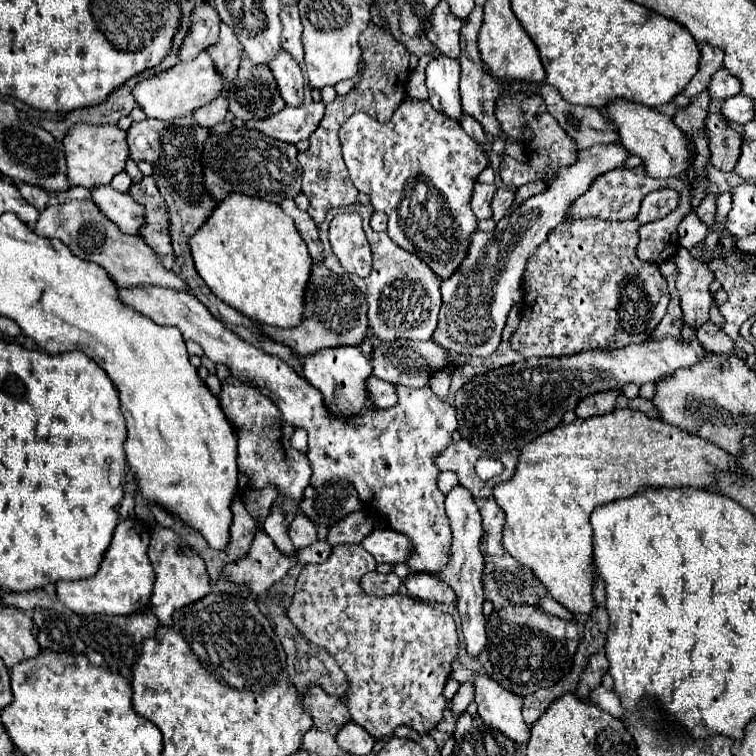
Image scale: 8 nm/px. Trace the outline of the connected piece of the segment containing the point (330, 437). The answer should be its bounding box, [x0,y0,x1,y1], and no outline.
[118,287,458,575]

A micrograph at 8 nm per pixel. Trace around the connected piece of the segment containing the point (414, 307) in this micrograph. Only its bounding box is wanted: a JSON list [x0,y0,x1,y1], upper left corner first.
[318,205,442,341]

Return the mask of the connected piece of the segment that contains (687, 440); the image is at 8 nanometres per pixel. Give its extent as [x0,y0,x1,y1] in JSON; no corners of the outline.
[494,409,738,613]

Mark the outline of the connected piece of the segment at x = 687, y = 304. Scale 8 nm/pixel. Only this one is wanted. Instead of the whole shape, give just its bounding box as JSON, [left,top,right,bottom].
[672,249,714,328]

